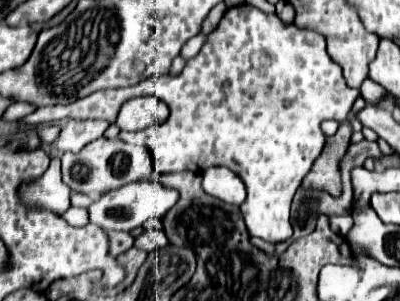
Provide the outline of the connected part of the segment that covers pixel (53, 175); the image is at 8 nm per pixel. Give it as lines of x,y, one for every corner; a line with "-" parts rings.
53,157
45,175
39,181
23,187
21,199
25,201
27,207
41,207
57,215
63,215
69,209
71,189
61,181
59,167
61,167
61,157

